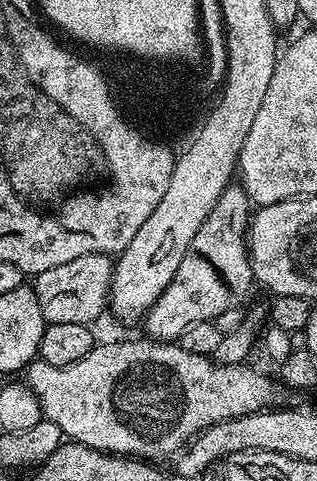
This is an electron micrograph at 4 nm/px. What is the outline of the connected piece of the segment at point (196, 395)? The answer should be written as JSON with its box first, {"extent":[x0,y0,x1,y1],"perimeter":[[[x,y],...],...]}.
{"extent":[26,337,277,461],"perimeter":[[[147,337],[128,339],[125,343],[103,343],[101,342],[99,345],[93,347],[90,353],[86,353],[86,357],[82,357],[82,361],[74,361],[74,365],[55,367],[54,365],[46,365],[39,361],[33,361],[26,368],[26,376],[28,375],[26,386],[38,397],[41,416],[54,421],[58,425],[58,429],[71,442],[92,447],[95,451],[106,451],[114,455],[135,457],[145,461],[160,461],[156,459],[168,458],[168,460],[171,460],[173,456],[183,451],[188,440],[193,439],[202,429],[206,429],[218,421],[226,421],[227,419],[242,417],[248,413],[271,408],[277,402],[277,400],[275,401],[276,391],[272,388],[271,381],[260,372],[255,371],[252,365],[215,363],[209,356],[190,353],[186,349],[179,347],[175,342],[153,341]]]}

